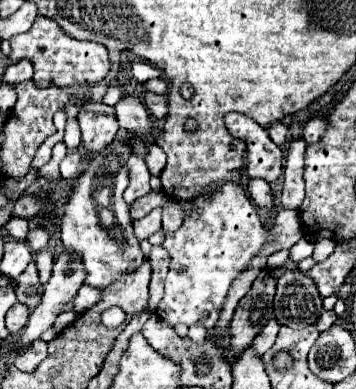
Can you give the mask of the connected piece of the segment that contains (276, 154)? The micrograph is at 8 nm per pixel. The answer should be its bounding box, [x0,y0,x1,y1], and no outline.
[225,112,283,184]

